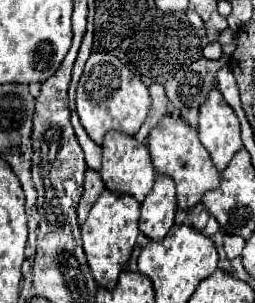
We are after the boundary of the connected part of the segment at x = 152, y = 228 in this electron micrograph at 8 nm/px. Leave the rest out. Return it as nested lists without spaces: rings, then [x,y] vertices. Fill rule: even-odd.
[[[158,174],[154,188],[142,202],[140,232],[152,240],[162,240],[174,226],[176,208],[174,180],[170,180],[166,174]]]

